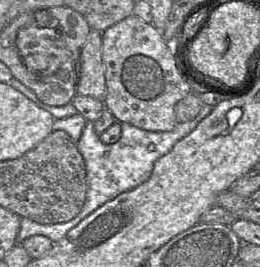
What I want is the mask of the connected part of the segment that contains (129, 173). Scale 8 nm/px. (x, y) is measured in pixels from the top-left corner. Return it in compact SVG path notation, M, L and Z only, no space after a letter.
M204 105L193 120L178 122L171 131L147 131L129 123L121 123L120 139L113 144L104 144L100 140L100 134L95 132L93 122L87 121L81 114L55 119L52 126L53 131L67 132L73 141L77 142L77 148L85 161L88 185L86 200L81 211L67 222L42 224L28 218L21 218L17 244L21 245L25 239L33 235L43 235L54 243L58 242L70 229L77 226L97 208L148 180L155 161L169 153L178 141L190 134L208 111L209 105Z

